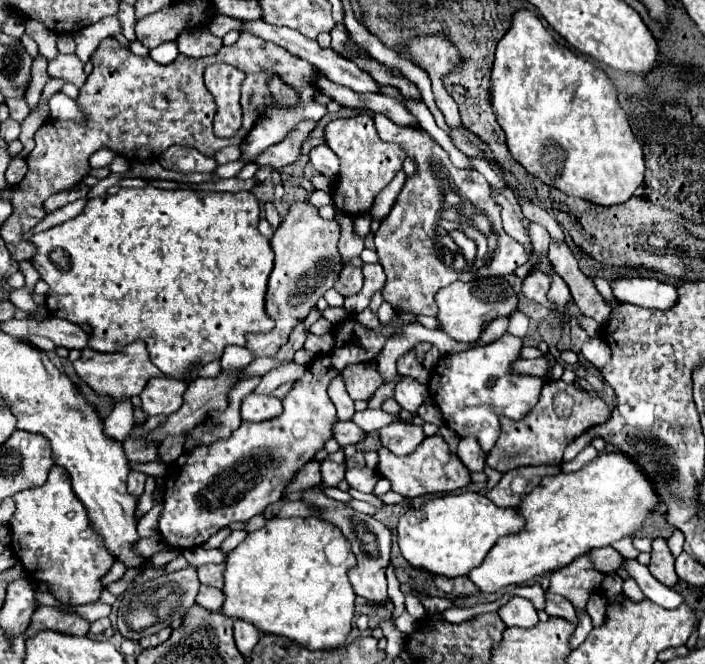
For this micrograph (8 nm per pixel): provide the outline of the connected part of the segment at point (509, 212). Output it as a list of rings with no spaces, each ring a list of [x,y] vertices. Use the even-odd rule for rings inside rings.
[[[491,186],[491,196],[493,196],[493,200],[501,206],[503,230],[505,230],[511,238],[515,238],[517,242],[521,242],[527,252],[531,252],[529,238],[527,238],[527,234],[525,234],[529,220],[525,220],[525,216],[523,216],[523,212],[521,212],[521,208],[519,208],[519,204],[517,204],[511,188],[501,188],[501,190],[499,190],[499,188]]]

